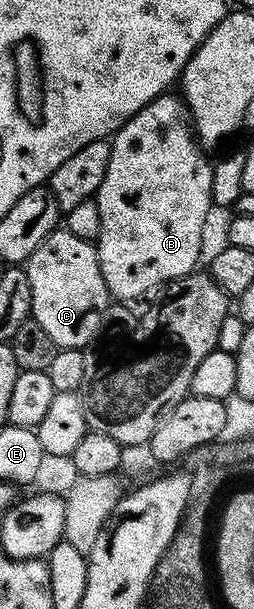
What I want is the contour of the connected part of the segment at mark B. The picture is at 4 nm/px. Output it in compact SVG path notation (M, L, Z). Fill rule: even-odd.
M164 94L149 101L140 112L133 114L120 126L111 140L112 168L105 170L105 182L101 182L99 187L99 265L108 293L119 302L146 297L152 290L166 286L171 280L196 271L198 264L195 263L203 248L203 227L207 224L207 211L213 208L213 174L210 170L195 172L199 168L195 155L201 151L201 145L187 121L189 113L182 99L178 95L171 95Z

